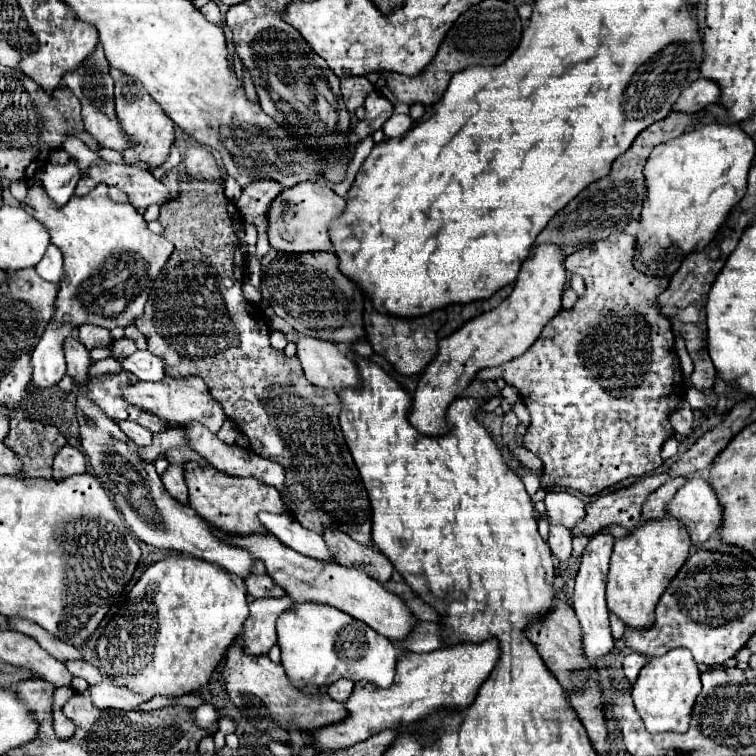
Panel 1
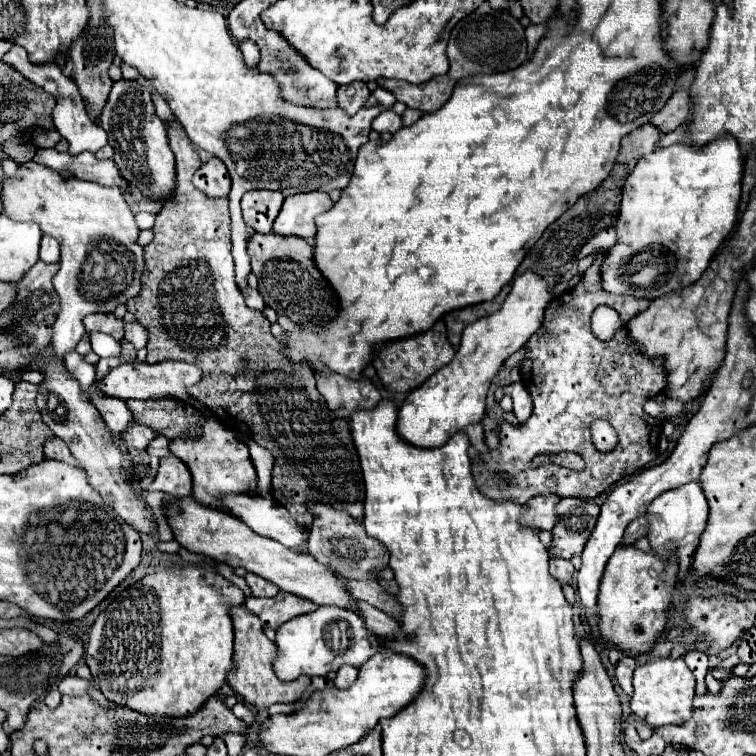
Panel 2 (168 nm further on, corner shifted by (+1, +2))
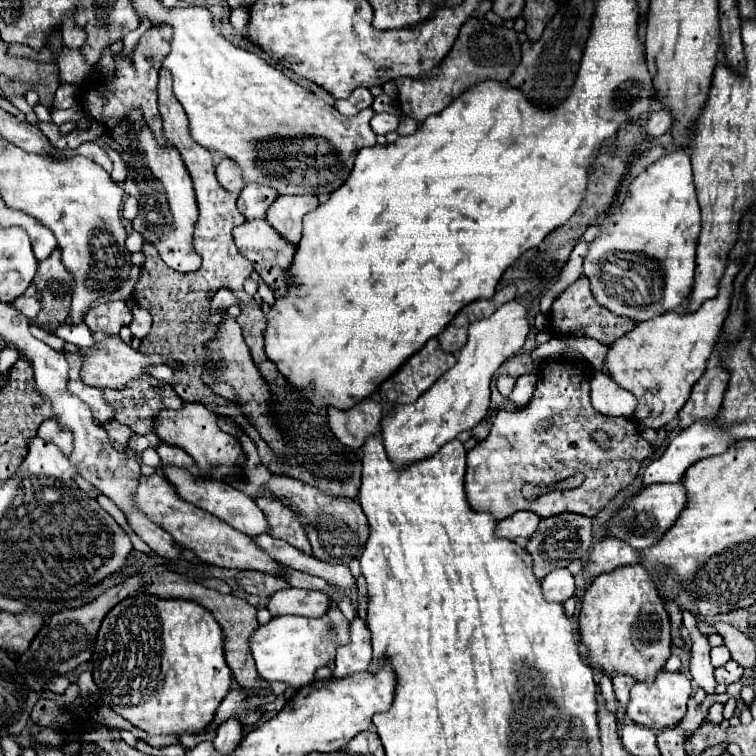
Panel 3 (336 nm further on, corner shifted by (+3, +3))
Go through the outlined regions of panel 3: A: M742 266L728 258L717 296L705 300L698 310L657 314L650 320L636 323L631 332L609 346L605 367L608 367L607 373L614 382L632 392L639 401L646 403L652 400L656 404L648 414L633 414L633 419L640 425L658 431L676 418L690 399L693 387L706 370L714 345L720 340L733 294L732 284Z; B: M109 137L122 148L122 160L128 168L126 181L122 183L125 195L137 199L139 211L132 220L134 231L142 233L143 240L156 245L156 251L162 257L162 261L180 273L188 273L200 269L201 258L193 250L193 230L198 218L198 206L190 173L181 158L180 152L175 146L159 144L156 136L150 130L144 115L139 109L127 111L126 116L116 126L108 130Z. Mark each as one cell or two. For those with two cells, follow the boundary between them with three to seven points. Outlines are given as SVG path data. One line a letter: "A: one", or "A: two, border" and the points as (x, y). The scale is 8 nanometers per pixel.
A: one
B: one

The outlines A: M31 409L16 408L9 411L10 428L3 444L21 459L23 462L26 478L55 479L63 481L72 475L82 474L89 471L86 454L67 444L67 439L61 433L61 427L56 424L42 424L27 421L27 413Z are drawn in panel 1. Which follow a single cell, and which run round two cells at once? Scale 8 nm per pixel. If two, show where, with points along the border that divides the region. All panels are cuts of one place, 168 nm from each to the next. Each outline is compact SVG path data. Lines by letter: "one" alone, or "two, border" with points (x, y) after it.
A: two, border (66, 443), (54, 455), (51, 466), (52, 477)

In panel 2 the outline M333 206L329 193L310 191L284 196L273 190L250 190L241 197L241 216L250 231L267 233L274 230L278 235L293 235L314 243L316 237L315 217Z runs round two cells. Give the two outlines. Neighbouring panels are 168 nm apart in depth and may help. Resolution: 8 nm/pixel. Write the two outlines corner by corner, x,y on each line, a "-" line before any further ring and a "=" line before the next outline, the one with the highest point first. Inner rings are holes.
250,190
241,197
241,216
250,231
267,233
284,204
282,192
273,190
=
310,191
285,196
273,230
278,235
293,235
314,243
316,237
315,217
333,206
329,193

